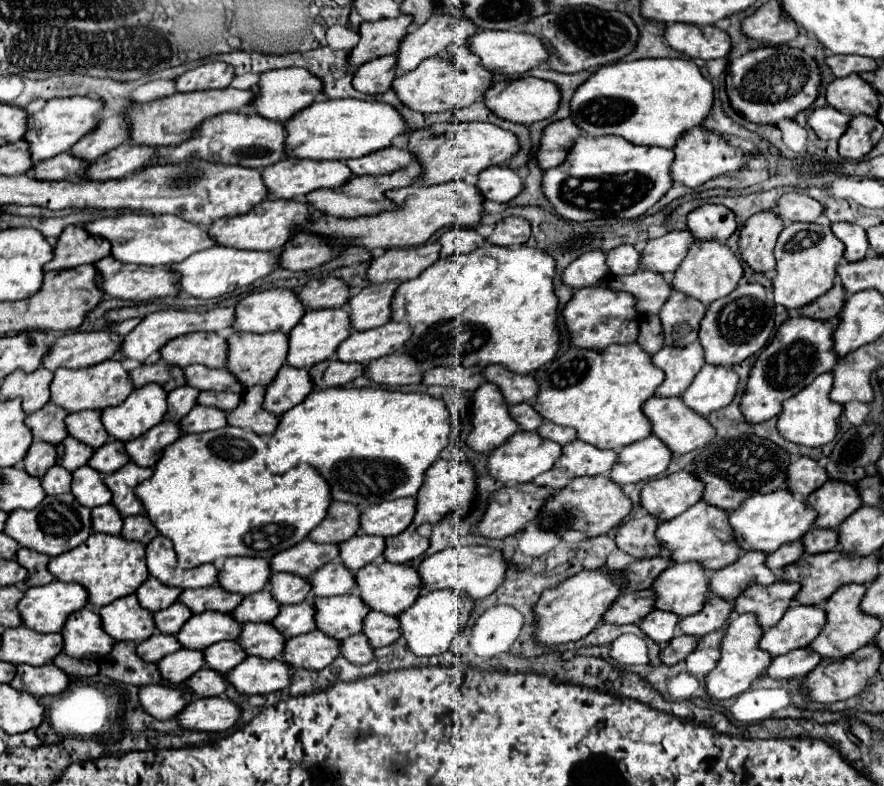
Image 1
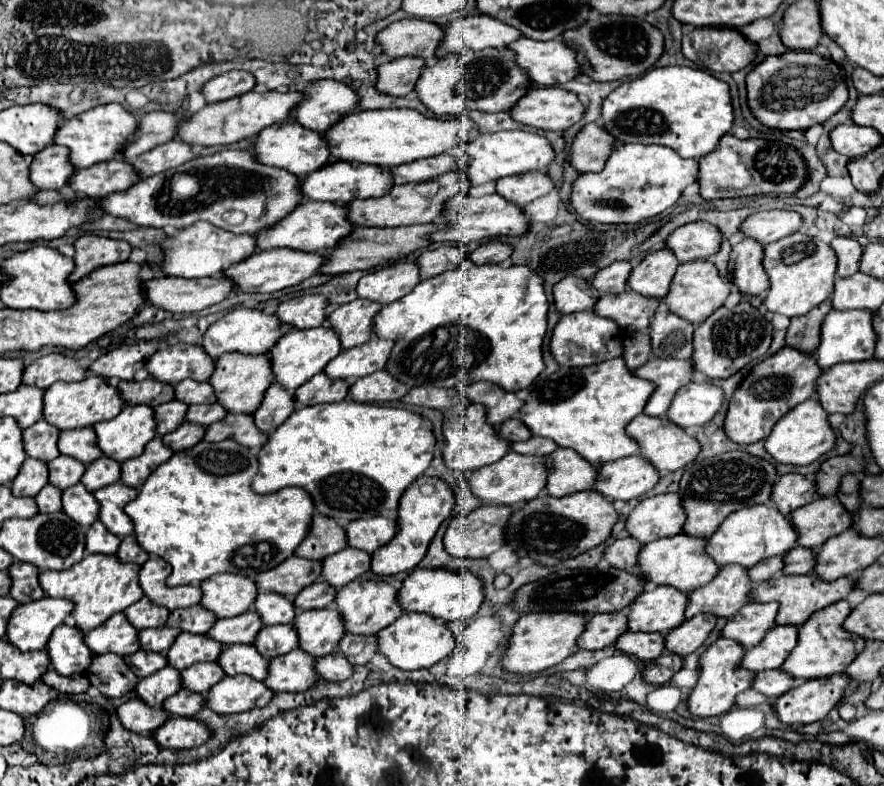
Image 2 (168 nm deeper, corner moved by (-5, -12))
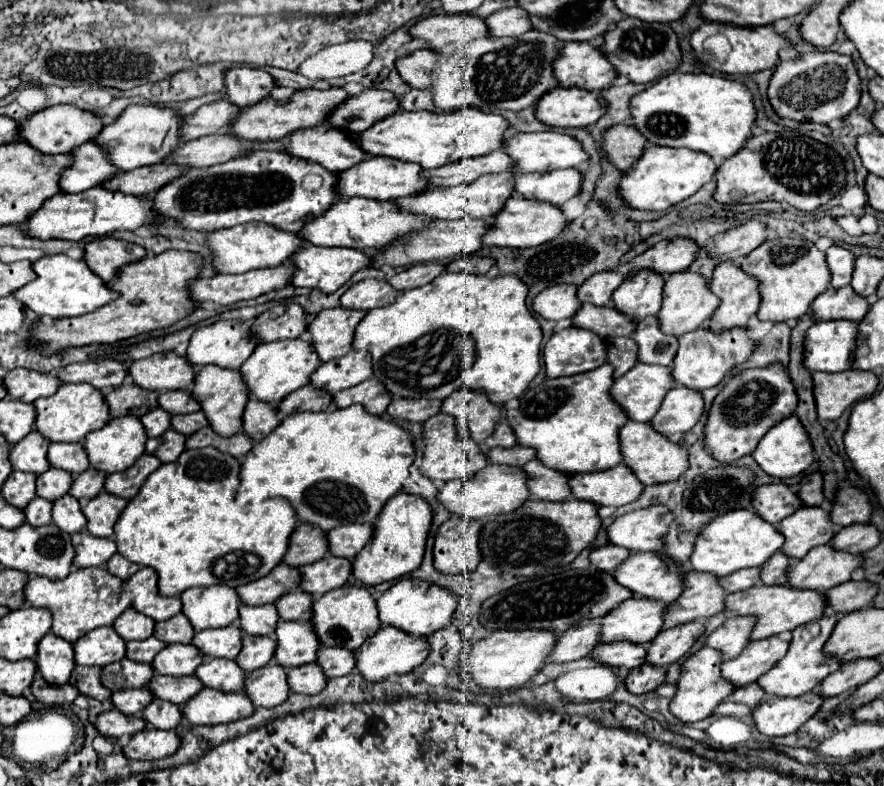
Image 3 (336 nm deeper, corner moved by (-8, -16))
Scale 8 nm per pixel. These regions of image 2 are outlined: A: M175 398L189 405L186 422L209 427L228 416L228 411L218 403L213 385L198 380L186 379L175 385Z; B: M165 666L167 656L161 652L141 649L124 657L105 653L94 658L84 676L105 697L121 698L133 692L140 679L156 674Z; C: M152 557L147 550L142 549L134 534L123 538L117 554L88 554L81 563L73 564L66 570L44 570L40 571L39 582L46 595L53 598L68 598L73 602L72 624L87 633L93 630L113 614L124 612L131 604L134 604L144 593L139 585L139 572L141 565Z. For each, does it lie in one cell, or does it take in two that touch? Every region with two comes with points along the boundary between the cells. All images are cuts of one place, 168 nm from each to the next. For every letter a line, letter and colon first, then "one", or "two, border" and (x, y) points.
A: two, border (217, 403), (195, 403), (189, 406)
B: two, border (124, 657), (123, 660), (140, 678)
C: two, border (116, 555), (123, 561), (133, 561), (140, 565)

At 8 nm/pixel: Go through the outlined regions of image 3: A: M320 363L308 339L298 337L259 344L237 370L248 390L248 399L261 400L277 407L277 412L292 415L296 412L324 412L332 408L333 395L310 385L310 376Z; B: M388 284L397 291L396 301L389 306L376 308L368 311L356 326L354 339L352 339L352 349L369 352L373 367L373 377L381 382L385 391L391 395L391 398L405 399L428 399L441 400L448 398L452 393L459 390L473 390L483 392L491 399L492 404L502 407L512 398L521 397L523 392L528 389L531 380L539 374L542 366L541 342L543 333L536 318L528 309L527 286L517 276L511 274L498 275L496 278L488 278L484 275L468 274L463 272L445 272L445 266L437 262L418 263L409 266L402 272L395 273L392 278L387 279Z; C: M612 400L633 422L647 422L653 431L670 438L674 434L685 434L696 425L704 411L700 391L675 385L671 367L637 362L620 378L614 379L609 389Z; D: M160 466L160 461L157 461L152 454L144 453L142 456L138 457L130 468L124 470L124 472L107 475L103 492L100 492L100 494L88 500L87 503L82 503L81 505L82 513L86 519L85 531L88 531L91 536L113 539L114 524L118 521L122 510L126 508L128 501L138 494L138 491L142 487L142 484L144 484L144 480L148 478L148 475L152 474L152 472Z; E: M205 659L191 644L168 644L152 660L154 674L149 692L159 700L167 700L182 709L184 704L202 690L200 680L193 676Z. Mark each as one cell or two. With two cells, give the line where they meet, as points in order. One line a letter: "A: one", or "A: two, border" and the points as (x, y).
A: two, border (309, 383), (288, 393), (277, 406)
B: two, border (444, 271), (425, 284), (401, 291), (398, 294)
C: two, border (675, 385), (660, 400), (659, 407), (648, 420), (649, 422)
D: two, border (103, 491), (108, 491), (128, 500)
E: two, border (154, 673), (174, 676), (192, 675)

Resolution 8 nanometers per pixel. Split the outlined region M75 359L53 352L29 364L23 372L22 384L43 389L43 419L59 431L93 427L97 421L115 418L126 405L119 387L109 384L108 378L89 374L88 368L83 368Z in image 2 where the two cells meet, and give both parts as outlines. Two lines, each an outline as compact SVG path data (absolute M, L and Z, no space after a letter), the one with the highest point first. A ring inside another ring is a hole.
M59 352L47 354L26 367L22 384L37 386L44 391L60 381L82 382L86 380L89 371L75 359Z
M86 375L82 382L57 382L44 390L43 419L57 427L59 431L74 428L93 427L97 421L103 422L115 418L125 408L119 387L109 384L108 378Z

